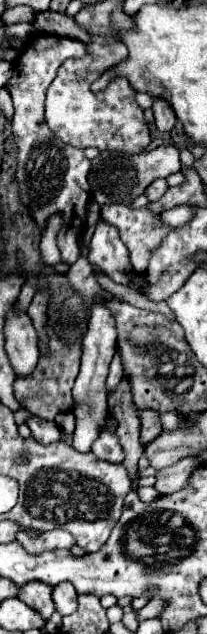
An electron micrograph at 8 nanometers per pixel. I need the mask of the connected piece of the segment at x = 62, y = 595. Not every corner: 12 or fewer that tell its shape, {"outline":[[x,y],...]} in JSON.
{"outline":[[72,583],[56,585],[52,599],[60,615],[76,611]]}

